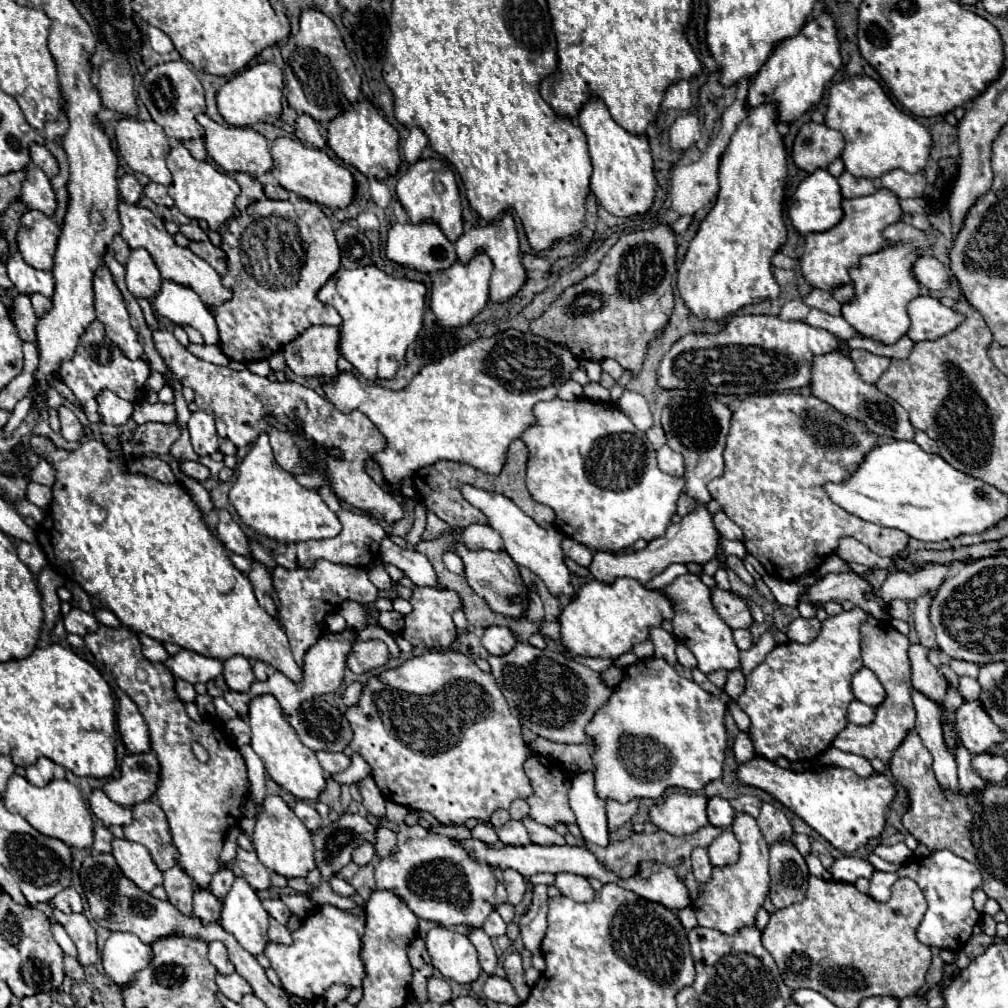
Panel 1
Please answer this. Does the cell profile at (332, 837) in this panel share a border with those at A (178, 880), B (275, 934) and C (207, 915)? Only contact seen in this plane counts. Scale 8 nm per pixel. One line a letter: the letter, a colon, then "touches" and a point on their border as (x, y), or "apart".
A: apart
B: apart
C: apart

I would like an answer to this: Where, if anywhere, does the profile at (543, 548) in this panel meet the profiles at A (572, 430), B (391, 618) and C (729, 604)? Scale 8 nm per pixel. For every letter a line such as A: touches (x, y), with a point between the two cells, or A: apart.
A: touches (560, 530)
B: apart
C: apart

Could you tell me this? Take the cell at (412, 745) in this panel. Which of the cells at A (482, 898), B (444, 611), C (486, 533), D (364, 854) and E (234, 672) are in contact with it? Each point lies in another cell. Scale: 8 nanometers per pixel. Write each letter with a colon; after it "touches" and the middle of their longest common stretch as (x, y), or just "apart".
A: touches (397, 803)
B: touches (438, 649)
C: apart
D: apart
E: apart

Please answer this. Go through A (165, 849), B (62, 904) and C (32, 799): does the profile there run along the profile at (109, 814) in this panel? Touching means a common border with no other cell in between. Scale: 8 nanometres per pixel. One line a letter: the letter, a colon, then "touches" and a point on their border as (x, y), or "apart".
A: touches (131, 818)
B: apart
C: touches (90, 810)

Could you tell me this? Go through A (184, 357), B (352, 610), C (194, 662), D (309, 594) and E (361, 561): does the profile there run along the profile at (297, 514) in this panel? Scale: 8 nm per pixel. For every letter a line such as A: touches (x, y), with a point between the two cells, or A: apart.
A: touches (280, 465)
B: apart
C: apart
D: apart
E: touches (334, 515)

